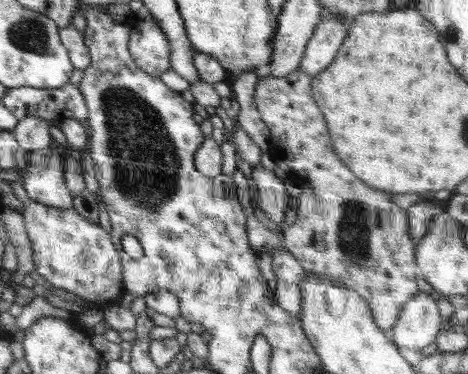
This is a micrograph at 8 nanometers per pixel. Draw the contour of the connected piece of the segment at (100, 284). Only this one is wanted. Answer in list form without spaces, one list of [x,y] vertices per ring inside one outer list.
[[[32,201],[21,212],[33,251],[36,271],[53,287],[70,291],[95,307],[119,304],[125,293],[122,264],[109,233],[80,217],[74,208],[57,208]]]

